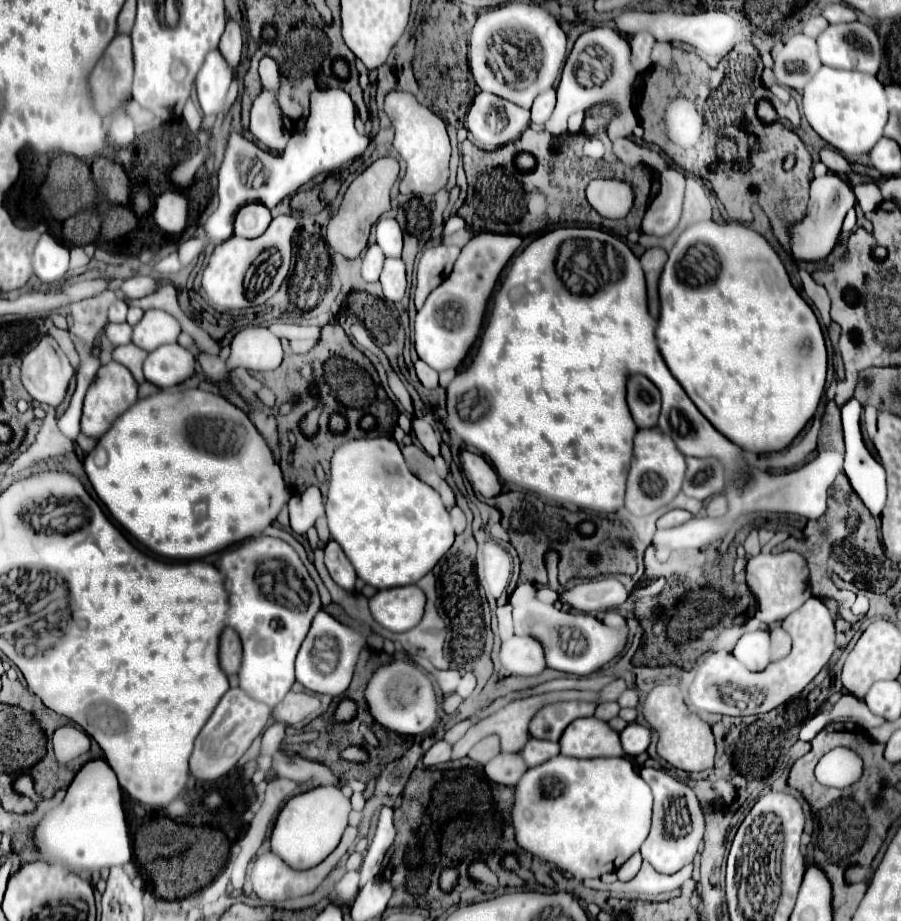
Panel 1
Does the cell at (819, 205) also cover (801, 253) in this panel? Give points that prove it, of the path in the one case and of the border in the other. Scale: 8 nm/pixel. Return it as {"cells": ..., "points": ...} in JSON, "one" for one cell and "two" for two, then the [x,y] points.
{"cells":"one","points":[[822,228]]}

